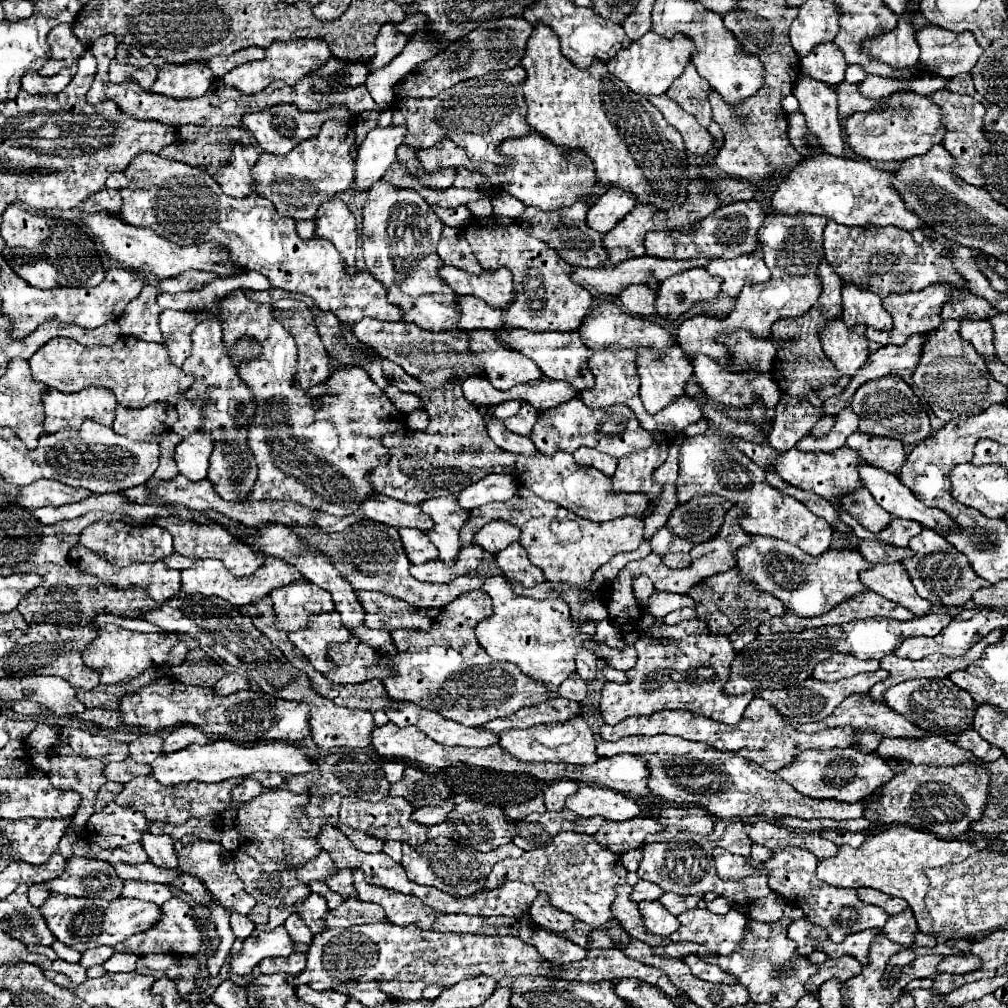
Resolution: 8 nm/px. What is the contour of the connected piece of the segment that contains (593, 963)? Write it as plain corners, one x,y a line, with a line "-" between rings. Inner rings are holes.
591,949
591,955
587,955
583,961
565,965
561,975
565,979
577,979
577,981
613,981
635,977
639,981
659,987
669,997
681,995
681,991
669,981
669,977
661,969
631,959
619,949

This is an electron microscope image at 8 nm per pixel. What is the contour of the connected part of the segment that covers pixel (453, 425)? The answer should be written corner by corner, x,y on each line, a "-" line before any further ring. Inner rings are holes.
405,375
403,379
391,379
391,383
397,385
403,393
413,393
423,399
424,409
429,415
429,425
425,431
411,431
403,426
395,433
387,433
383,437
383,445
391,449
393,461
375,469
369,477
379,493
403,503
419,505
423,499
427,501
431,497
459,493
467,485
481,481
485,475
513,475
517,471
517,455
499,449
491,437
487,437
483,415
463,397
459,381
447,383
441,389
429,389
417,379

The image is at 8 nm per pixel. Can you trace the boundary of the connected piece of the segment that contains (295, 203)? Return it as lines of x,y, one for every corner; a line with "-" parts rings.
331,119
321,127
319,137
299,143
287,155
269,155
261,153
261,159
253,167
253,177
257,181
255,189
259,195
267,197
279,215
301,219
315,219
315,213
323,201
329,201
337,193
343,193
351,187
355,161
351,149
355,147
355,119

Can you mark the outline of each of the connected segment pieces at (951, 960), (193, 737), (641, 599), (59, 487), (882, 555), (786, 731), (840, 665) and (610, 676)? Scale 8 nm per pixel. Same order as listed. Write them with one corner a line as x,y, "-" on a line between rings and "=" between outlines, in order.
947,941
947,945
955,945
957,949
963,951
963,955
949,955
943,957
943,961
937,965
937,973
969,973
979,969
979,957
971,955
971,945
973,941
=
181,725
177,729
173,729
167,737
165,737
165,745
163,745
163,753
175,753
179,749
185,749
187,745
191,743
197,743
197,745
207,745
209,743
209,737
191,727
191,725
=
640,575
633,579
633,595
637,599
637,605
643,609
647,607
647,601
649,597
655,593
655,587
653,587
653,581
647,577
647,575
=
39,479
27,487
21,489
21,495
17,497
17,503
27,509
37,509
37,507
61,507
67,503
83,501
83,497
89,497
91,491
83,487
67,487
59,481
53,479
=
863,541
859,545
859,553
875,563
901,563
903,559
911,557
911,549
897,549
893,545
885,545
885,543
877,543
877,541
=
755,695
751,699
751,703
747,705
743,717
739,723
735,725
726,725
719,721
711,721
709,717
699,717
695,713
687,713
687,711
661,711
649,717
627,717
625,721
617,723
617,725
607,725
601,723
597,729
597,735
605,741
619,741
621,737
629,737
629,735
677,735
681,739
687,741
699,741
705,743
717,751
733,751
733,753
741,753
741,757
759,763
761,767
765,767
767,771
777,771
783,765
789,765
801,751
817,747
817,749
835,749
835,747
855,747
861,753
875,753
875,749
879,747
879,741
883,737
879,737
879,733
867,733
861,729
847,729
847,727
835,727
835,729
825,729
819,733
801,733
795,727
791,727
789,723
785,723
785,719
781,717
781,713
769,705
765,699
761,699
759,695
=
833,653
831,657
827,657
825,661
821,661
815,667
815,679
819,679
819,681
839,681
839,679
845,679
845,677
853,677
853,675
877,671
877,669
879,669
877,659
861,661
861,659
851,657
851,655
=
609,665
603,667
603,675
607,681
616,683
627,683
627,679
629,679
625,671
617,671

